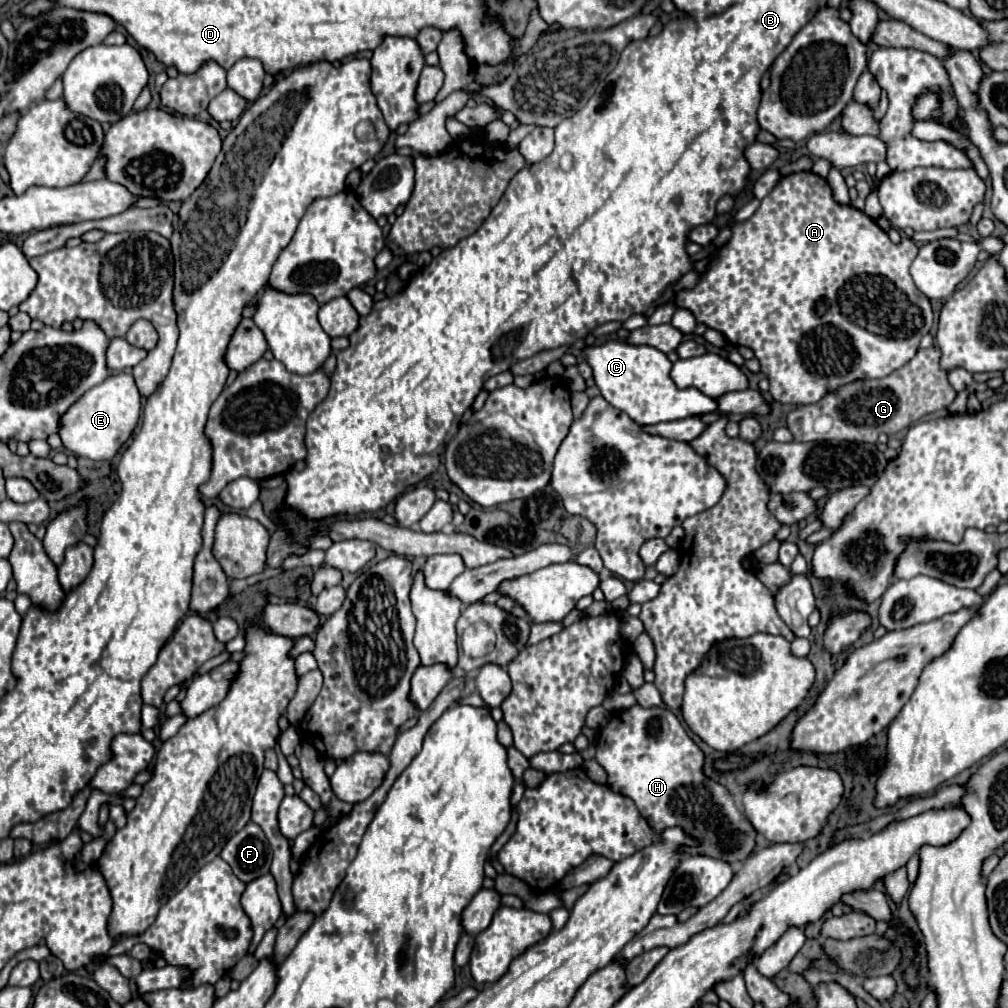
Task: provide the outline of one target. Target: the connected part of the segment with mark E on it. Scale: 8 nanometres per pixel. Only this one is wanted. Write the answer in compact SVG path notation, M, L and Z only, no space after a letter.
M116 373L110 375L104 383L86 391L64 415L60 437L66 451L72 451L80 457L88 457L92 461L110 461L118 449L128 441L132 431L140 421L140 391L132 373Z

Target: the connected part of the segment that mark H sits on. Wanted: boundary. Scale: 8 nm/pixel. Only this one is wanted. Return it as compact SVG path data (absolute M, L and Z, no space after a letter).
M636 705L612 715L606 729L598 731L596 761L608 773L608 787L630 797L652 829L662 831L680 825L702 843L692 849L686 847L686 853L700 853L738 865L754 851L756 831L736 809L728 791L704 777L704 753L664 705L652 709Z

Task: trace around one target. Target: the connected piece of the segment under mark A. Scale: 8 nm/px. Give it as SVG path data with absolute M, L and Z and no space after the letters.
M812 171L808 173L790 173L780 177L778 185L760 201L760 207L756 213L744 221L736 223L732 227L732 237L730 241L718 251L718 255L710 261L704 273L700 273L698 283L692 289L682 289L674 297L674 305L680 309L688 309L696 323L702 323L710 329L720 331L732 345L744 345L750 347L760 361L762 373L770 381L770 395L780 401L780 403L796 403L796 405L808 405L820 401L828 391L836 391L838 387L852 383L856 379L878 379L894 373L902 365L906 365L918 351L920 339L930 331L932 327L932 307L930 299L920 293L910 277L910 265L918 255L918 247L912 243L912 239L902 237L898 245L890 241L890 237L878 227L874 219L870 219L864 211L858 211L850 205L840 205L834 201L832 189L828 181Z

